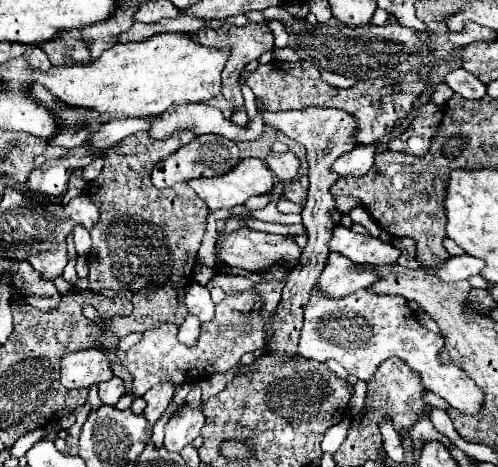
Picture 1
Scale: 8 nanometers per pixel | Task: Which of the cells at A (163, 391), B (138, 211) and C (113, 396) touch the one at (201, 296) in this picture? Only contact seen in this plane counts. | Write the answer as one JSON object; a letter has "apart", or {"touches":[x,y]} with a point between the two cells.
{"A":"apart","B":{"touches":[184,296]},"C":"apart"}

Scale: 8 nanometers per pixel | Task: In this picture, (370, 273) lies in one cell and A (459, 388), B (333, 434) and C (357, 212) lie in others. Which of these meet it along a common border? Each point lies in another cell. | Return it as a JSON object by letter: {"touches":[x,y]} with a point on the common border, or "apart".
{"A":{"touches":[339,296]},"B":"apart","C":"apart"}

